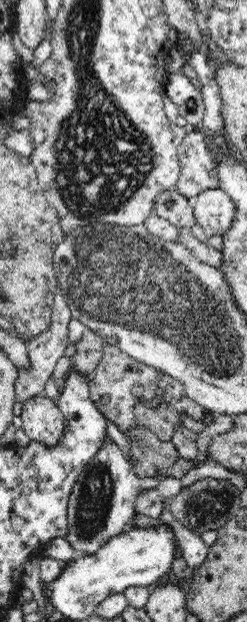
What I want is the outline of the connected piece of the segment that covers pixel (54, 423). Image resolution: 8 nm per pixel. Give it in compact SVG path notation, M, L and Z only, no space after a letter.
M41 394L26 400L23 408L21 417L25 433L44 447L58 446L66 424L56 402Z

